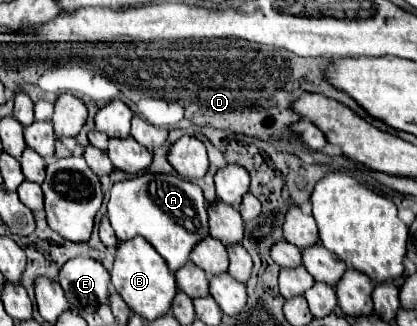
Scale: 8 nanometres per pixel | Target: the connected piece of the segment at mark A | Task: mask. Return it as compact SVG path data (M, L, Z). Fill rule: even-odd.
M143 174L139 178L113 184L107 204L107 216L119 240L143 236L167 262L171 272L177 272L189 262L193 248L209 236L209 214L203 190L187 180L167 174Z

